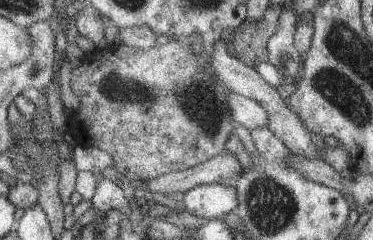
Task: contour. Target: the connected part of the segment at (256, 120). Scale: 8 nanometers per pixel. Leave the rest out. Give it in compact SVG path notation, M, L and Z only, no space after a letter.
M230 91L225 104L229 107L236 125L245 126L250 131L259 127L268 127L268 112L256 100Z

